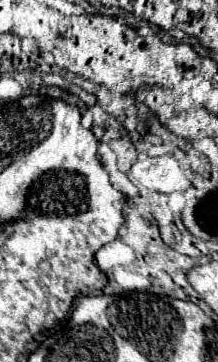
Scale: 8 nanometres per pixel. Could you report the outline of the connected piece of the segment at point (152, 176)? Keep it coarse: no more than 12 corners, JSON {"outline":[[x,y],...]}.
{"outline":[[175,155],[143,157],[131,167],[139,185],[185,191],[191,179]]}

